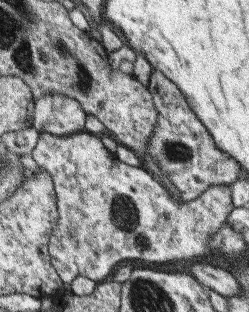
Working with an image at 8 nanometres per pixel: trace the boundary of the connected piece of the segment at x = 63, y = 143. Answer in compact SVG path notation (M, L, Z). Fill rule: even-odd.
M41 133L32 154L24 154L23 164L33 173L39 173L39 165L53 178L58 195L59 222L50 236L48 251L52 265L59 278L70 285L77 276L102 282L112 278L111 272L123 260L145 260L145 262L177 262L211 256L210 238L226 222L229 210L233 212L233 193L225 184L209 187L198 199L177 204L171 194L151 178L141 166L127 166L117 158L111 160L107 148L91 133L56 136Z

